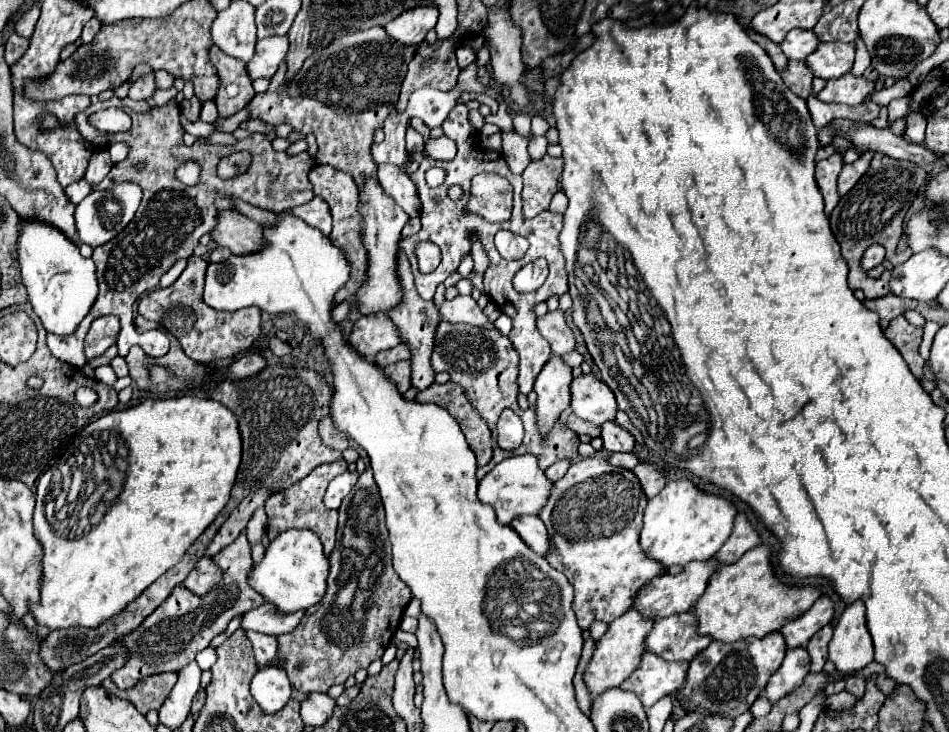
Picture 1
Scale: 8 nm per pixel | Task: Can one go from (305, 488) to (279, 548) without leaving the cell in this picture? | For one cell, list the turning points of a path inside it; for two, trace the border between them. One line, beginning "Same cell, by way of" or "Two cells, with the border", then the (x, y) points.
Two cells, with the border (271, 541), (279, 534), (293, 528), (312, 530), (321, 539), (325, 554), (329, 557)

